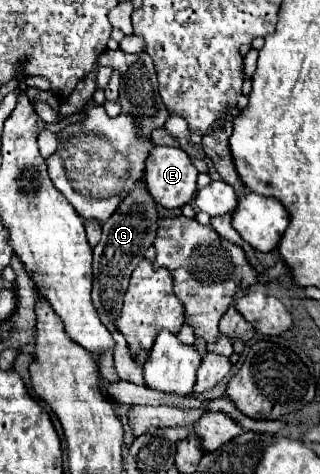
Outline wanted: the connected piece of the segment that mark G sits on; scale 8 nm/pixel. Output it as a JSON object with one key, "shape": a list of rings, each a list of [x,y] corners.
{"shape":[[[138,180],[134,188],[122,198],[122,204],[116,208],[116,212],[102,224],[102,240],[94,248],[92,302],[100,314],[102,324],[106,324],[110,332],[116,330],[116,320],[122,312],[122,298],[126,294],[130,274],[144,258],[146,248],[154,242],[156,228],[158,228],[156,200],[148,192],[144,180]]]}

